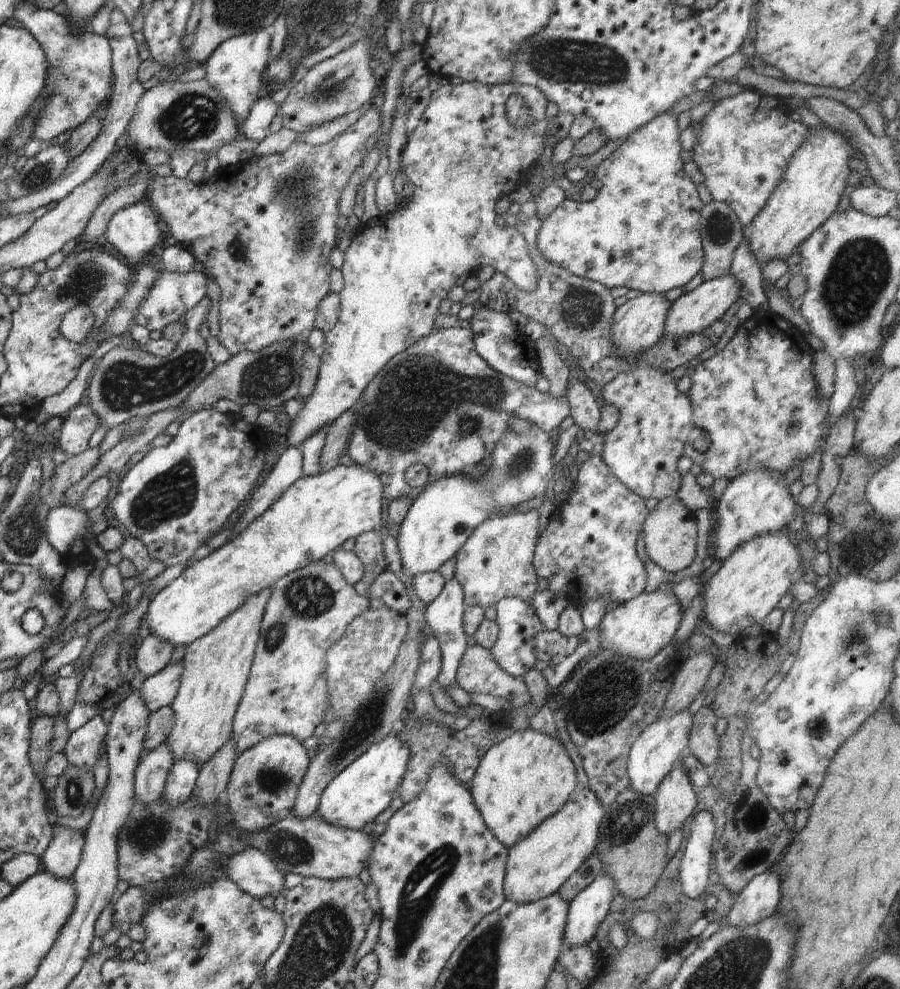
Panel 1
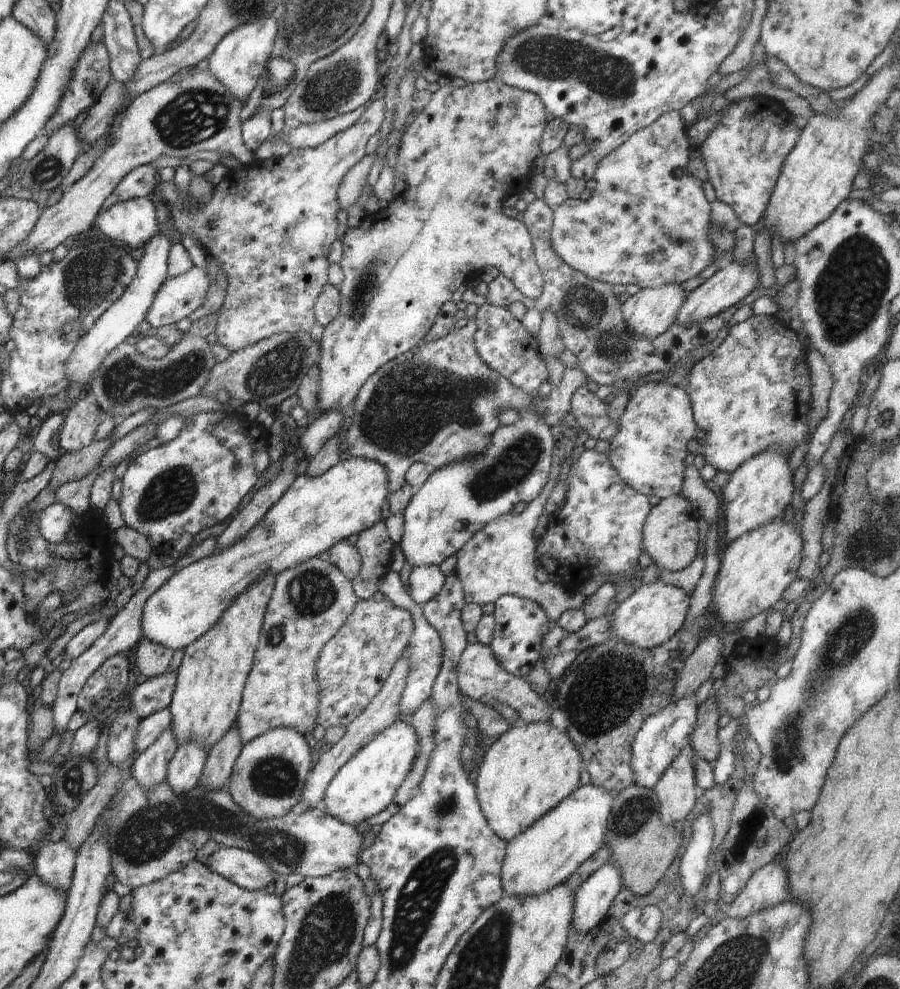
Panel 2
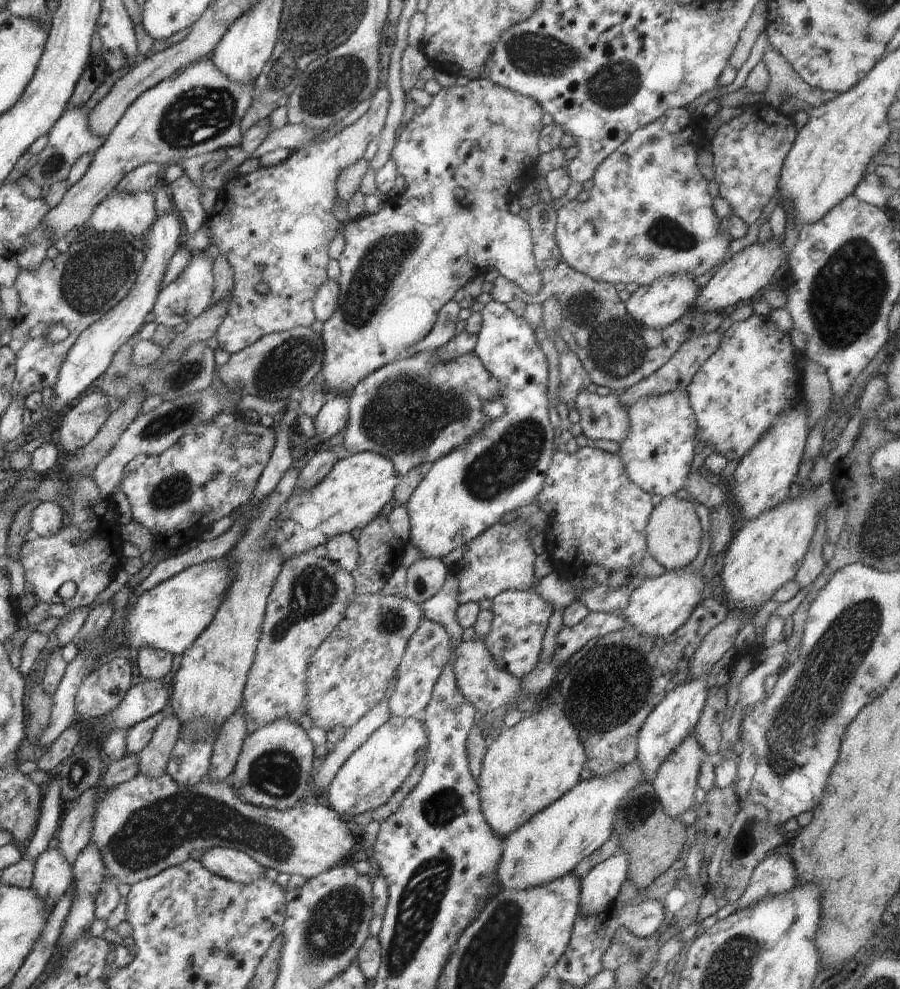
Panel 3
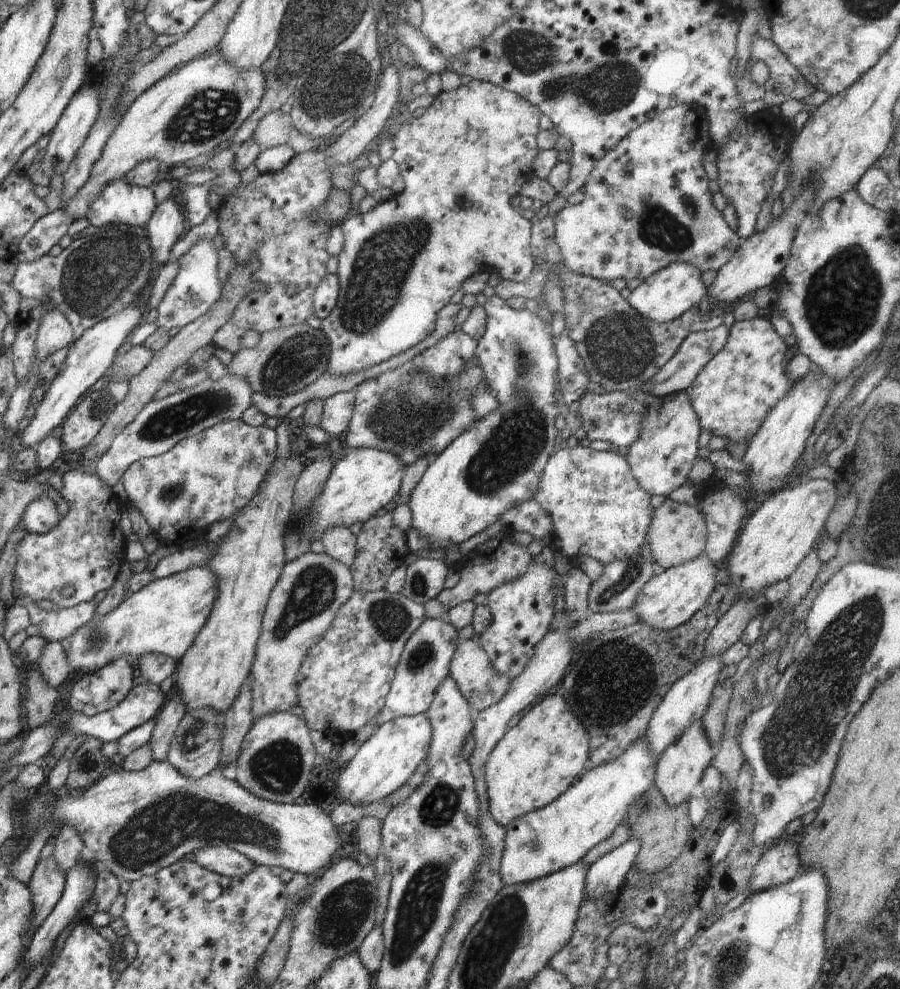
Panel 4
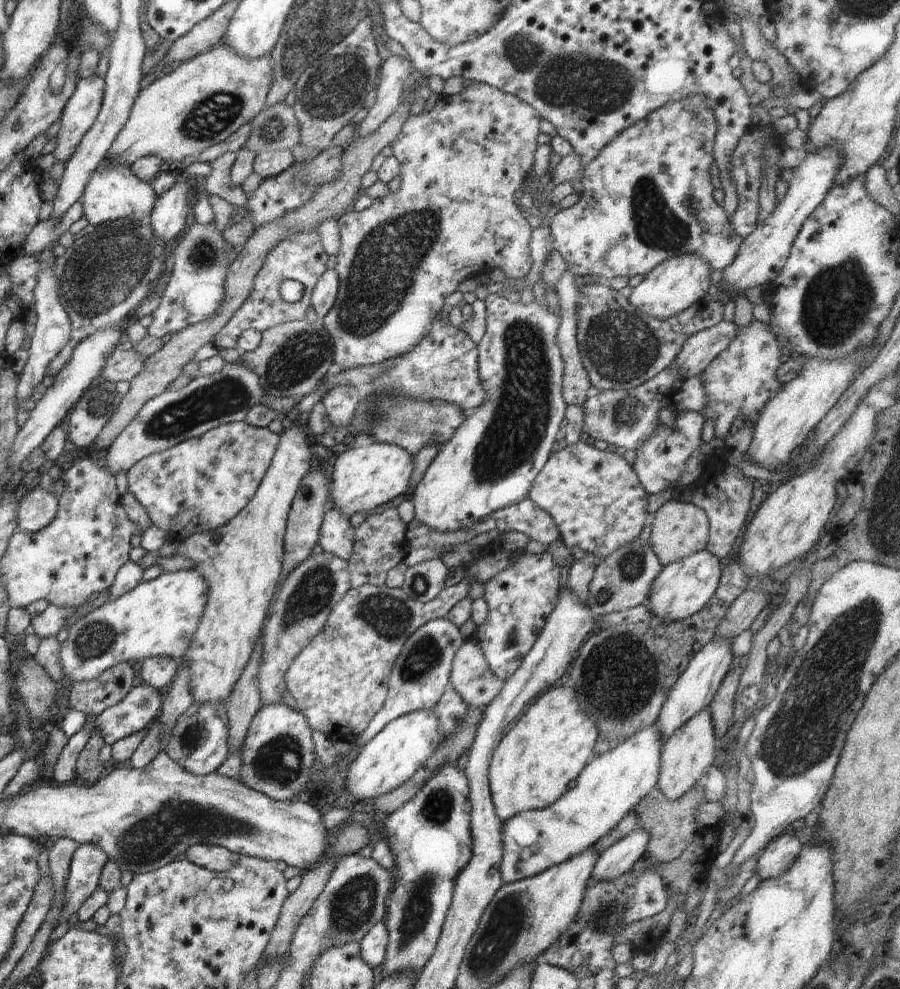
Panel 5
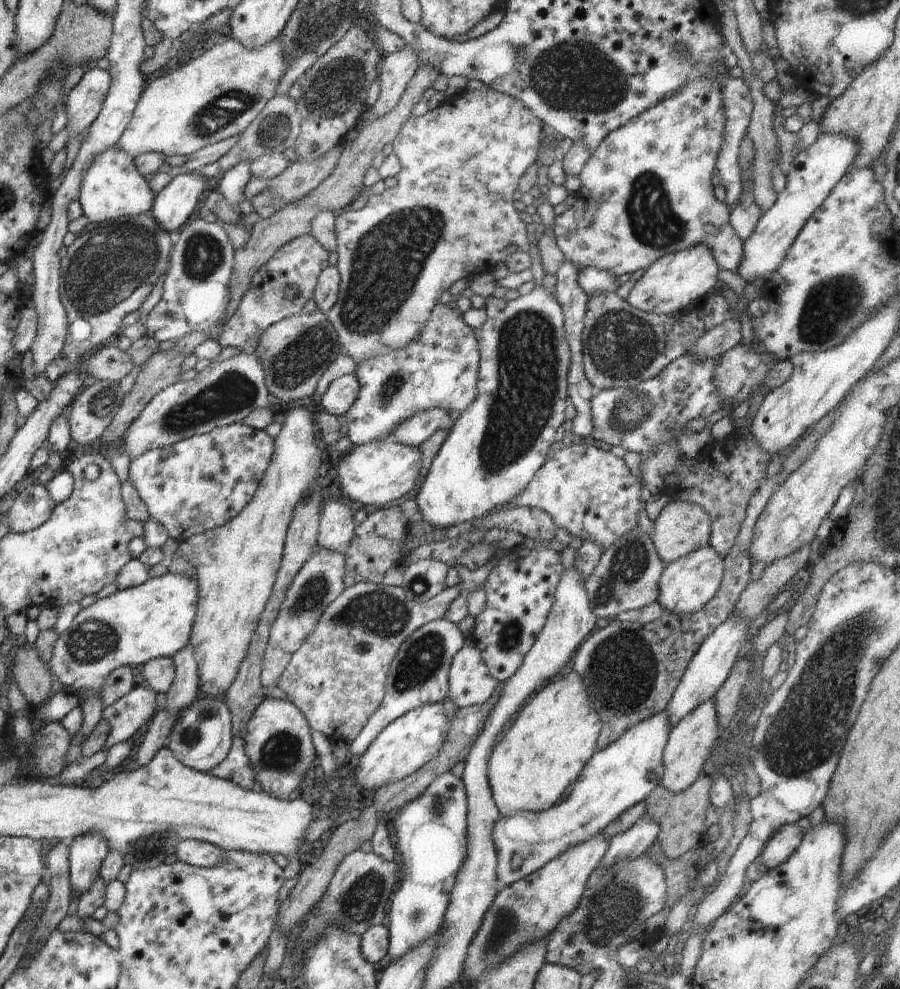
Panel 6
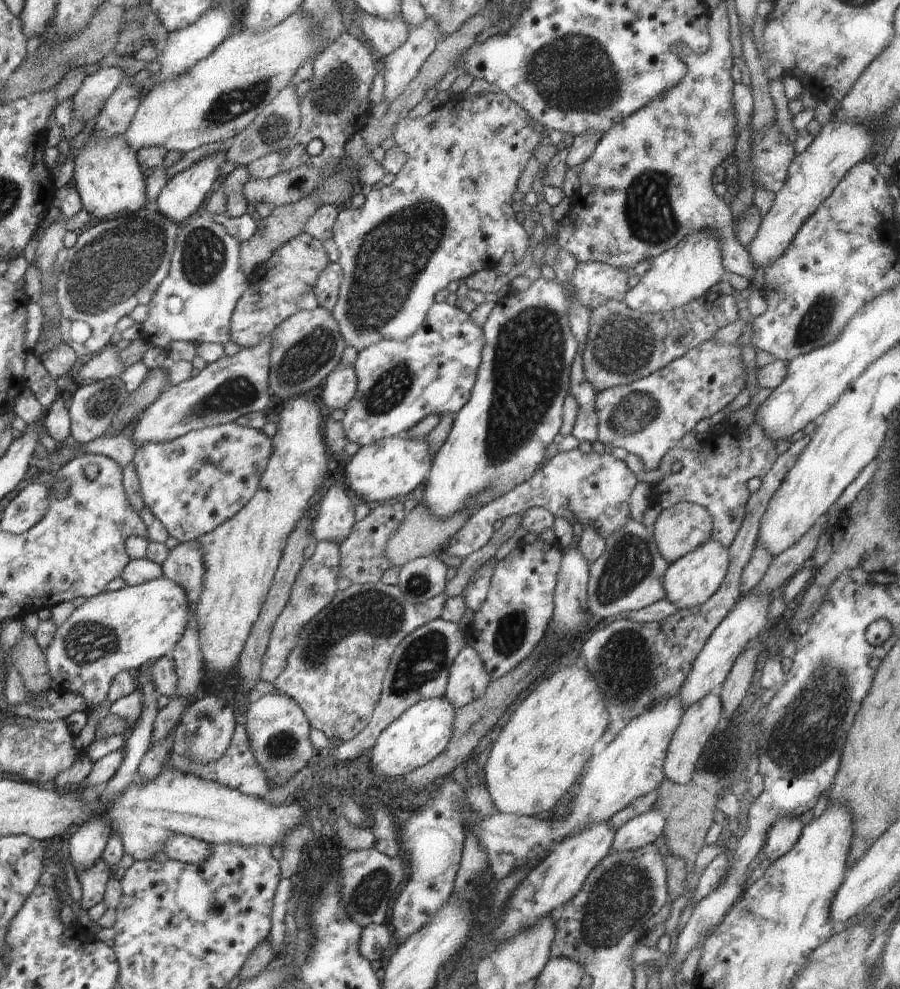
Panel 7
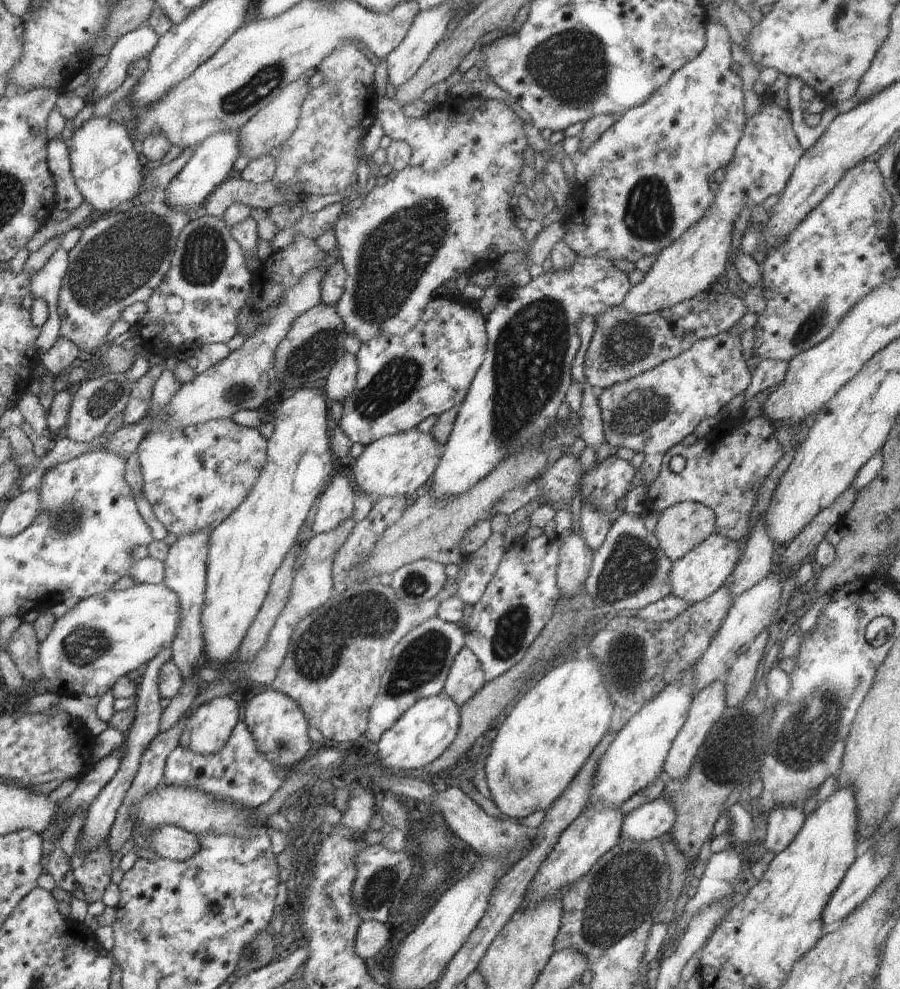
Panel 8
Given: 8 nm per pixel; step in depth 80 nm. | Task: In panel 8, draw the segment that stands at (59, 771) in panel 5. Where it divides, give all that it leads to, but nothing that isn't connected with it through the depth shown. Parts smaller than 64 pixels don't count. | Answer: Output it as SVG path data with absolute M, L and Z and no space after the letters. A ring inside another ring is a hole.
M163 582L158 584L152 583L140 583L135 584L127 589L109 591L81 599L78 604L73 608L69 608L68 611L58 620L54 621L52 625L52 630L50 634L39 643L39 662L41 664L41 669L46 682L46 687L58 690L59 692L74 693L74 694L85 694L89 697L99 696L106 694L110 690L116 681L122 676L127 675L129 672L133 672L136 669L142 670L147 662L150 662L158 653L163 649L164 646L172 644L173 640L176 638L178 632L178 624L180 622L180 605L178 595L171 589L168 588Z

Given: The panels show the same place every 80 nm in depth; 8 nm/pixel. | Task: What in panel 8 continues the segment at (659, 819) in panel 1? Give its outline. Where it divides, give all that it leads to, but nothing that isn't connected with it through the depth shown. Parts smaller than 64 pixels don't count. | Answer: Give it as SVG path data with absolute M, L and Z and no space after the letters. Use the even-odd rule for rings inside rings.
M724 679L709 684L694 696L690 710L688 711L688 716L686 717L686 722L682 725L680 732L673 740L663 766L664 772L666 772L670 779L686 780L690 769L692 768L694 757L698 754L698 749L701 747L704 739L708 736L714 723L722 718L722 715L727 708Z

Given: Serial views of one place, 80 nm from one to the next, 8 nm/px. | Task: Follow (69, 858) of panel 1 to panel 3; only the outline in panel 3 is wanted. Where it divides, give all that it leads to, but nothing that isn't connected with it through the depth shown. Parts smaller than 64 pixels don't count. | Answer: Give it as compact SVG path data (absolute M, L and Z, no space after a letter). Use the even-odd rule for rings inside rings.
M47 848L38 855L33 870L32 888L47 905L54 906L73 882L72 865L57 848Z

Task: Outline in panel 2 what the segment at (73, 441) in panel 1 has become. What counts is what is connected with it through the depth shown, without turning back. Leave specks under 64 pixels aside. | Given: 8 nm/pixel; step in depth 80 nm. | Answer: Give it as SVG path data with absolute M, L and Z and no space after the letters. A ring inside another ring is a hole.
M91 398L78 399L64 413L64 423L58 444L66 453L75 453L94 441L94 434L101 423L103 410Z

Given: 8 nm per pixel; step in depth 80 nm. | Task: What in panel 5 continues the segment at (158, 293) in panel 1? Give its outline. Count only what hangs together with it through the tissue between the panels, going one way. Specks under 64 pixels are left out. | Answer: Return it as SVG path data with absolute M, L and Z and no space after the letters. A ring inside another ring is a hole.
M195 223L189 232L178 238L174 266L158 308L151 314L153 322L147 328L150 336L161 339L166 334L178 334L187 326L210 318L224 300L224 281L227 273L226 240L214 224Z

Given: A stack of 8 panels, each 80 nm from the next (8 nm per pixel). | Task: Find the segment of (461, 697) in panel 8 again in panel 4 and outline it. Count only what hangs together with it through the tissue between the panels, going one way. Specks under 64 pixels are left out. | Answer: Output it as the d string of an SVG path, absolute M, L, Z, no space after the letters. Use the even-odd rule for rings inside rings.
M473 638L460 640L458 643L451 660L449 675L454 679L458 690L464 695L474 712L485 711L502 700L511 683L511 679L500 674L492 666L484 649Z

